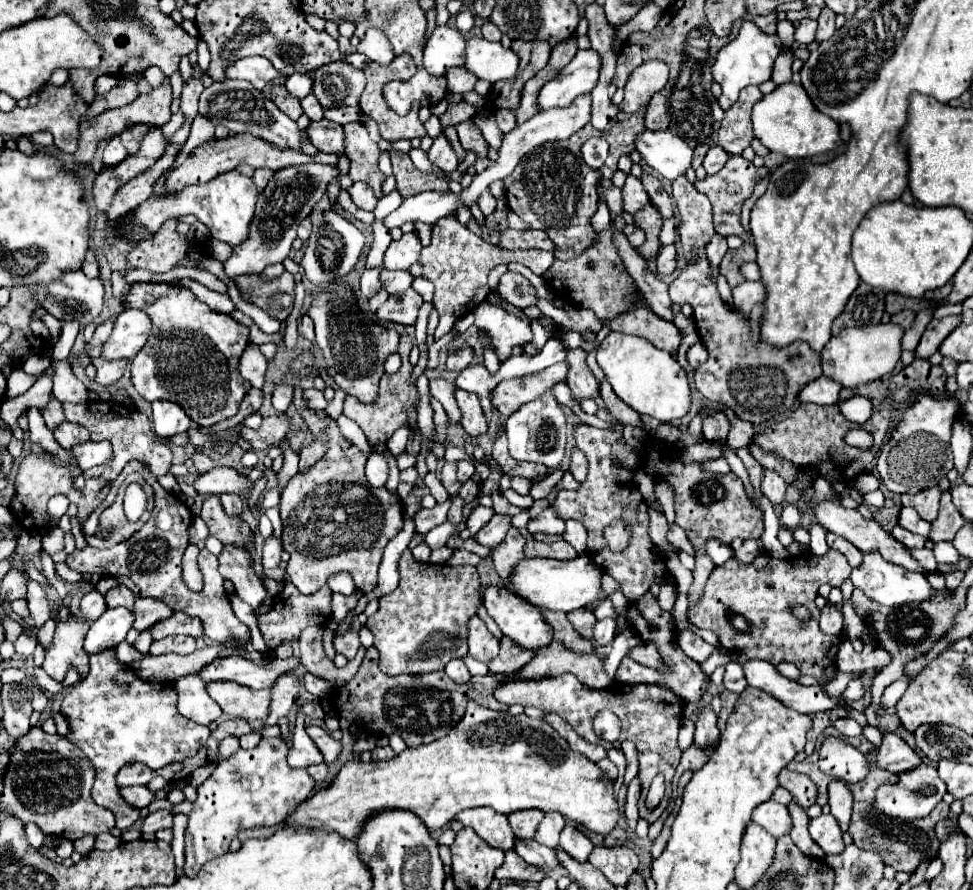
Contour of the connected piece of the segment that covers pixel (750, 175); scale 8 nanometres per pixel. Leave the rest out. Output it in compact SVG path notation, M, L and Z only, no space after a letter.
M732 155L726 165L716 173L716 175L708 175L706 179L696 179L694 187L704 193L710 203L712 203L712 211L714 211L714 229L716 233L728 237L728 235L738 235L744 243L754 243L752 235L742 227L740 223L740 211L742 211L742 203L752 195L756 183L760 179L764 179L768 175L766 167L754 167L750 161L746 161L742 155Z

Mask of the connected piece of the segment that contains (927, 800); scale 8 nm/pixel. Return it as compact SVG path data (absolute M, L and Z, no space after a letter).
M922 763L918 769L912 769L910 773L902 773L898 775L900 781L896 785L882 785L876 793L876 811L886 815L886 817L894 817L894 819L918 819L918 817L926 817L934 805L942 799L942 795L946 793L946 783L938 777L936 767Z

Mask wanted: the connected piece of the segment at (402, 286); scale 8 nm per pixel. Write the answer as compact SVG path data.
M384 269L380 275L380 281L388 293L400 293L412 285L414 277L410 271L388 271L388 269Z

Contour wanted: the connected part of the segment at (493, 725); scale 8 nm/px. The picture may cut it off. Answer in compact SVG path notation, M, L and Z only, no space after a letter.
M468 701L464 719L440 741L432 741L416 749L404 749L390 761L346 763L328 789L318 791L314 797L306 799L290 817L286 817L286 825L310 829L324 827L328 831L340 833L346 839L352 839L362 827L360 821L366 821L370 813L378 809L406 809L422 817L430 831L438 831L456 813L470 807L490 807L502 815L510 815L518 809L558 811L600 835L610 833L618 823L614 781L610 781L596 763L590 763L584 755L574 753L570 745L544 719L530 719L524 713L514 717L508 711L490 711L474 701Z

